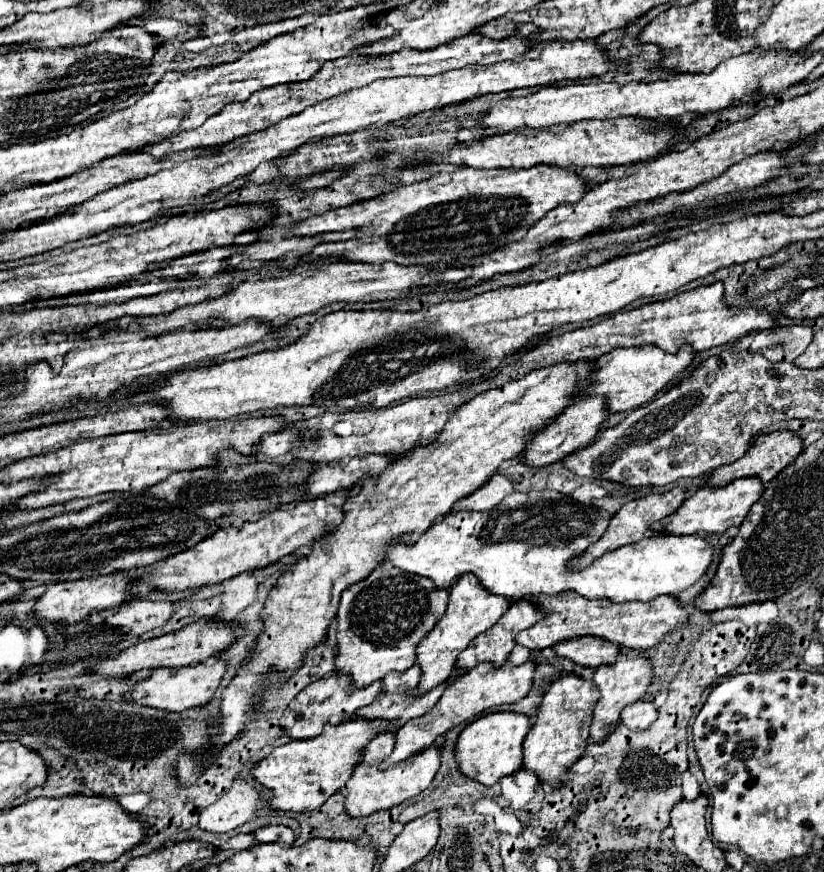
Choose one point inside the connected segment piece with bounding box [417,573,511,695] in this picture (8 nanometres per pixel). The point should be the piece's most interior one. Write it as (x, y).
(472, 609)

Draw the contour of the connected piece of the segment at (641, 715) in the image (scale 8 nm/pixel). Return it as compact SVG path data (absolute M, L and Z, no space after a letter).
M647 701L633 703L627 707L627 711L621 713L621 723L631 731L645 731L655 719L657 719L657 709L653 703Z

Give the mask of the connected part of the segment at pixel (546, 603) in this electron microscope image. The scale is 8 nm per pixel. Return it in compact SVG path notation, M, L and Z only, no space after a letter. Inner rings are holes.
M571 591L561 595L551 595L551 597L539 595L539 597L527 597L527 599L543 607L549 615L543 623L535 623L531 629L515 637L517 643L527 649L545 649L565 639L595 635L611 643L617 643L619 647L645 651L659 645L667 633L687 625L689 621L687 611L679 603L679 599L675 599L675 595L659 595L655 601L649 601L649 603L641 603L641 601L613 603L611 599L587 599L581 595L571 595Z

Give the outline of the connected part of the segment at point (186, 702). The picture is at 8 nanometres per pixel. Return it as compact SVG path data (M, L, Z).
M217 657L211 661L203 661L191 667L163 667L163 669L155 669L155 673L147 679L147 681L139 681L131 693L129 699L139 703L139 705L149 705L149 707L157 707L157 709L169 709L169 711L185 711L185 709L193 709L193 707L205 707L217 687L221 685L221 679L227 671L227 663Z

